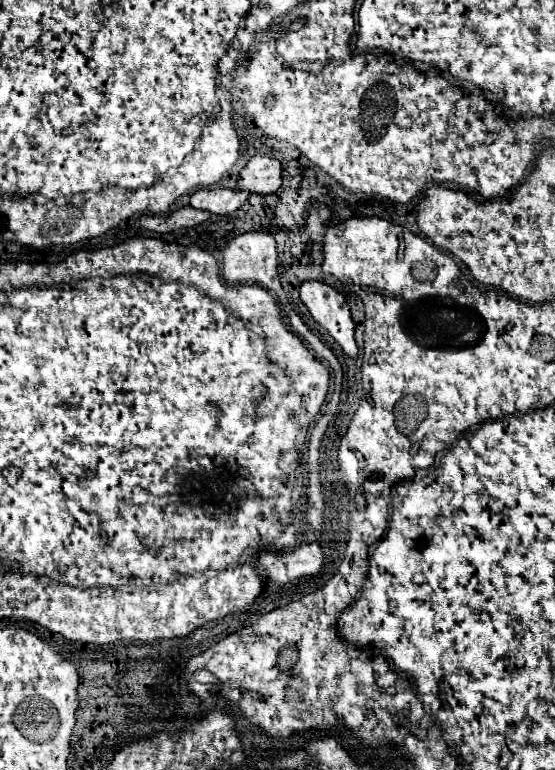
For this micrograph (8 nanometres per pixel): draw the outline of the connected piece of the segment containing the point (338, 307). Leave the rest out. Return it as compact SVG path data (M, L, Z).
M308 280L300 286L300 300L312 318L324 326L330 336L342 346L342 350L350 358L356 358L358 346L354 340L354 322L350 318L350 308L344 296L324 282Z

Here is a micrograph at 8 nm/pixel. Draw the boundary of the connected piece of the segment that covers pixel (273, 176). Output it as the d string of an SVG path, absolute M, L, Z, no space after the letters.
M252 156L250 162L240 170L238 188L256 192L256 194L272 194L280 188L282 166L276 158L270 156Z

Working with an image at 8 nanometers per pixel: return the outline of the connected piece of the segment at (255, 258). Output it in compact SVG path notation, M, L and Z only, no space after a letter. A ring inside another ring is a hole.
M246 232L246 234L236 236L224 248L222 276L228 284L256 282L256 284L264 286L266 290L276 292L276 288L278 288L278 254L276 254L274 238L270 234L264 234L264 232Z

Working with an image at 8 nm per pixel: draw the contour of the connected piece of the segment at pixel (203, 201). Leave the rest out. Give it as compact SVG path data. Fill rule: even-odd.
M218 188L218 190L196 190L190 196L190 206L192 208L200 208L200 210L208 210L212 214L230 214L234 210L238 210L248 198L248 192L236 192L236 190L226 190L226 188Z

